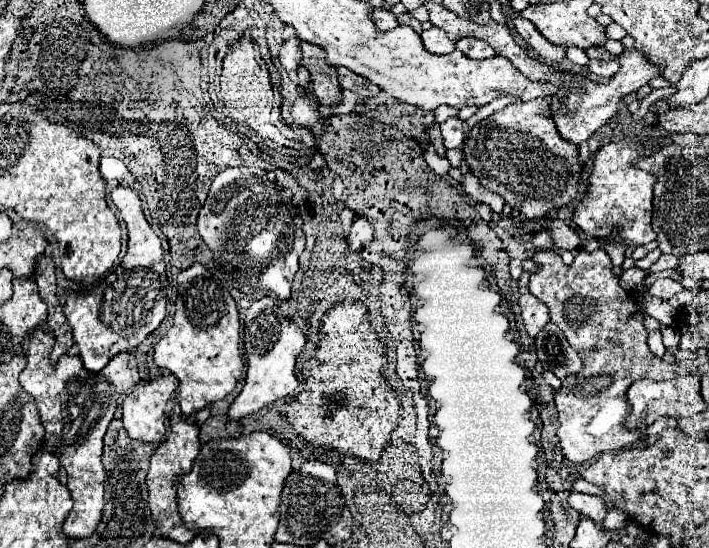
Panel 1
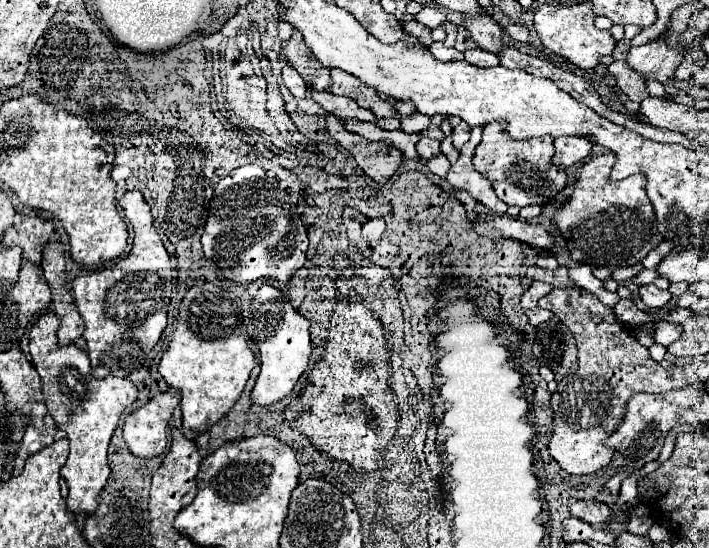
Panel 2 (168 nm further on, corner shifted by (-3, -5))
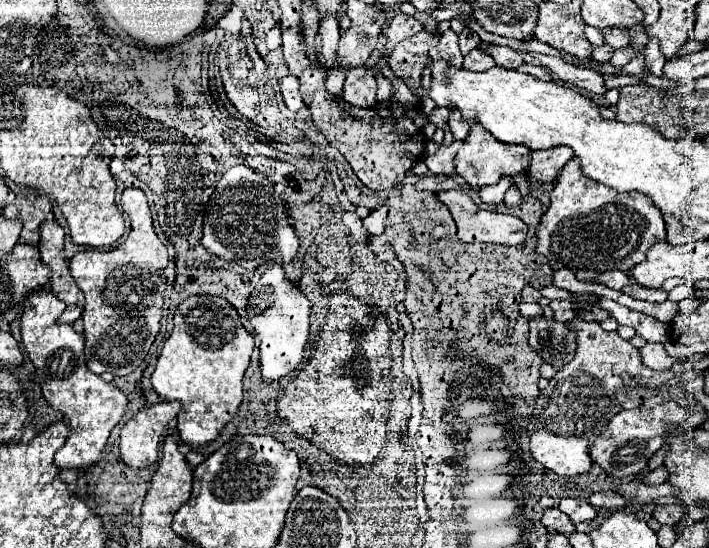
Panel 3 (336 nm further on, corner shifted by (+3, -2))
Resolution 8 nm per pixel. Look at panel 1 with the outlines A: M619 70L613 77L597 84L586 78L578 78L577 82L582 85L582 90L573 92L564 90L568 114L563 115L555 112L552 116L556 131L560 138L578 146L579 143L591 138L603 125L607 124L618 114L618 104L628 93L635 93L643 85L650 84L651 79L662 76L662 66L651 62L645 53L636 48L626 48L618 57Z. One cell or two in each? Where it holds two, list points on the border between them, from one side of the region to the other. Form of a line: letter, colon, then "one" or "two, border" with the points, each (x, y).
A: one

